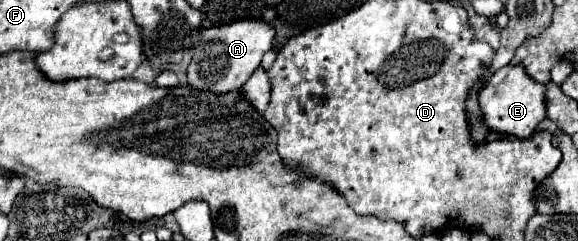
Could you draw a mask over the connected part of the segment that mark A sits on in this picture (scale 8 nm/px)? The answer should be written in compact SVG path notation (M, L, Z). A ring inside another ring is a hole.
M242 20L202 32L200 44L194 48L192 62L188 66L188 84L194 90L206 90L212 94L228 94L238 90L252 72L260 66L264 52L274 44L274 28L260 20Z

